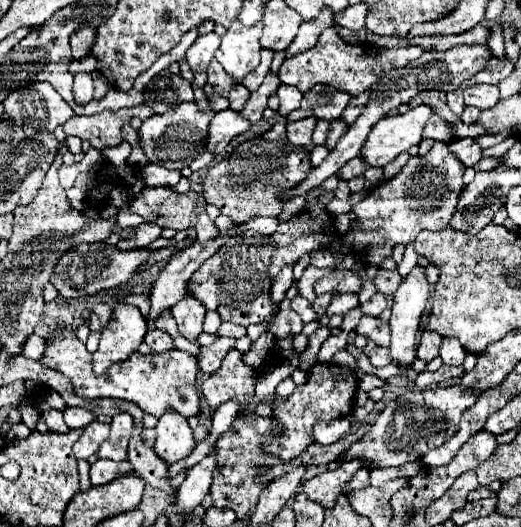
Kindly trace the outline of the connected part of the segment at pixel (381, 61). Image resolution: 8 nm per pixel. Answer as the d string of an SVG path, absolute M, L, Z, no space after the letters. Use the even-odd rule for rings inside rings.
M327 28L321 34L317 46L313 46L311 50L305 50L303 54L295 54L281 64L279 80L291 86L297 86L301 92L307 92L313 84L329 84L349 92L351 96L357 96L363 90L369 90L375 82L379 82L381 74L393 68L407 66L407 62L413 62L423 52L425 50L421 46L407 46L407 48L393 48L393 50L369 48L369 46L363 48L359 44L343 42L333 28Z

